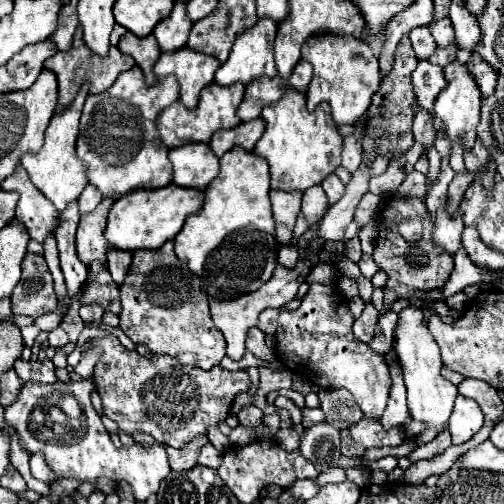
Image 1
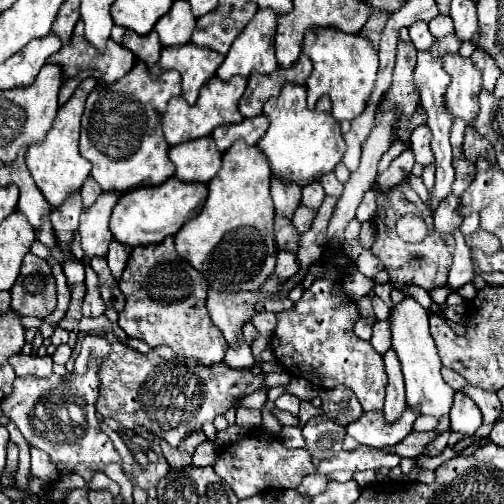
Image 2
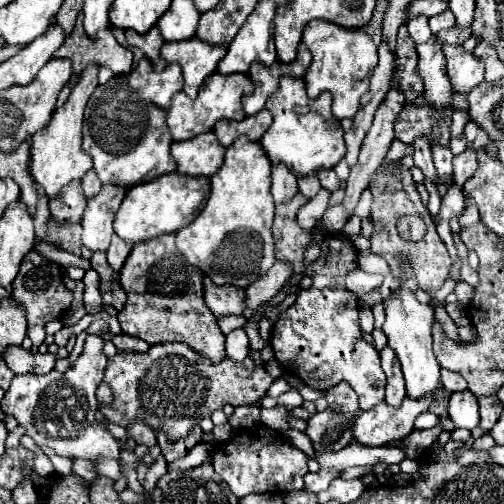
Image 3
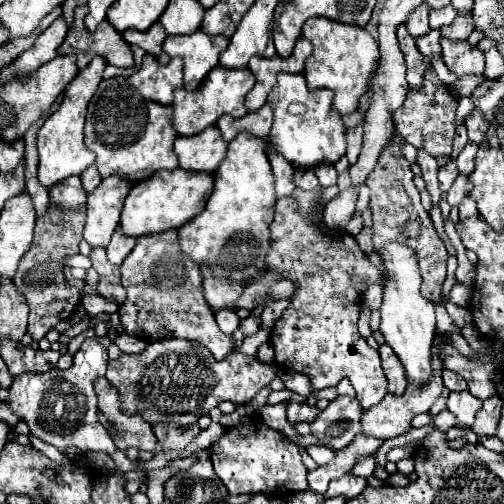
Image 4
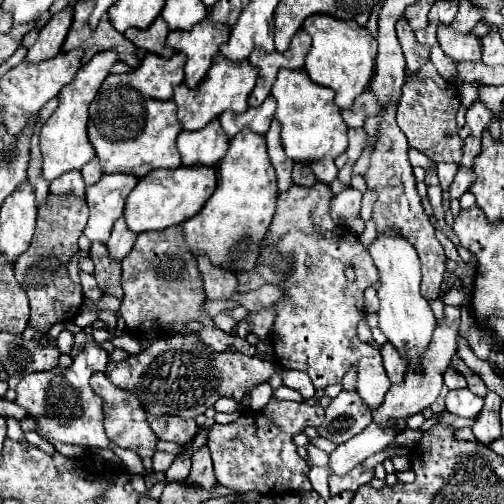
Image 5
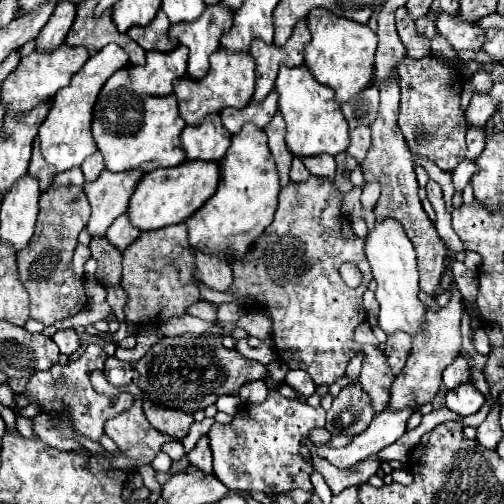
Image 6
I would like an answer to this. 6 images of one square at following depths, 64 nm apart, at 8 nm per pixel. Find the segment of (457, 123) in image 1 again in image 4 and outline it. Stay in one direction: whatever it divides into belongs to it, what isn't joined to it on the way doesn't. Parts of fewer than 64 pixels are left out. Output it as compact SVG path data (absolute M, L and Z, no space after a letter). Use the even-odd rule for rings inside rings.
M442 36L440 46L446 66L458 76L484 72L484 54L478 50L478 46L472 46L468 40L448 40Z

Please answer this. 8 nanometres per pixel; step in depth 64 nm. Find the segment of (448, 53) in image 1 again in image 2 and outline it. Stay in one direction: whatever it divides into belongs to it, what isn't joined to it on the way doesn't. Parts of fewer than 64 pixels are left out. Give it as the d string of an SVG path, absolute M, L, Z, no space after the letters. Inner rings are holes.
M456 34L440 36L440 38L436 38L436 42L434 42L434 46L432 46L432 54L438 56L438 58L442 58L442 56L448 54L448 52L458 52L460 44L462 44L462 42L460 42L460 38L458 38Z

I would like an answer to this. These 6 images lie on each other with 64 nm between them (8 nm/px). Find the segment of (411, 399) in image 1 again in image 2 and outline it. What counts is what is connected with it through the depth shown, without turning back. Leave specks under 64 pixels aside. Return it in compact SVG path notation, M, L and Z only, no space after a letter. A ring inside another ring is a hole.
M406 296L390 310L390 332L392 332L392 350L398 354L402 364L402 374L406 380L406 402L420 410L420 414L430 414L442 418L450 412L454 390L442 380L440 358L436 352L434 338L430 336L428 326L430 310L422 308L412 296Z

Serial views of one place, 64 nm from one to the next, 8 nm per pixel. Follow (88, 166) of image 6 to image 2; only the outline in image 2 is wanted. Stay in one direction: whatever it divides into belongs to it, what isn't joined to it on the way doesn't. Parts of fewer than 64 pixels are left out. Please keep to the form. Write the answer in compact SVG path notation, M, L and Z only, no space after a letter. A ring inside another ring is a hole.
M88 176L86 182L84 182L84 186L82 186L82 190L80 190L82 200L84 200L84 206L86 208L92 206L92 202L96 202L96 198L100 196L100 192L102 192L102 188L96 184L96 180L92 176Z

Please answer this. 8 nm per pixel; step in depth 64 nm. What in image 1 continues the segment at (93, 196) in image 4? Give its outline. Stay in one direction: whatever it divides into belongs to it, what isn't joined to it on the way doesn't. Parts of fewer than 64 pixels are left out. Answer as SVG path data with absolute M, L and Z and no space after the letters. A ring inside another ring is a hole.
M104 198L94 212L80 218L80 226L76 232L76 250L86 266L92 264L94 260L106 264L108 242L104 238L104 230L106 230L108 210L112 204L114 204L112 198Z

